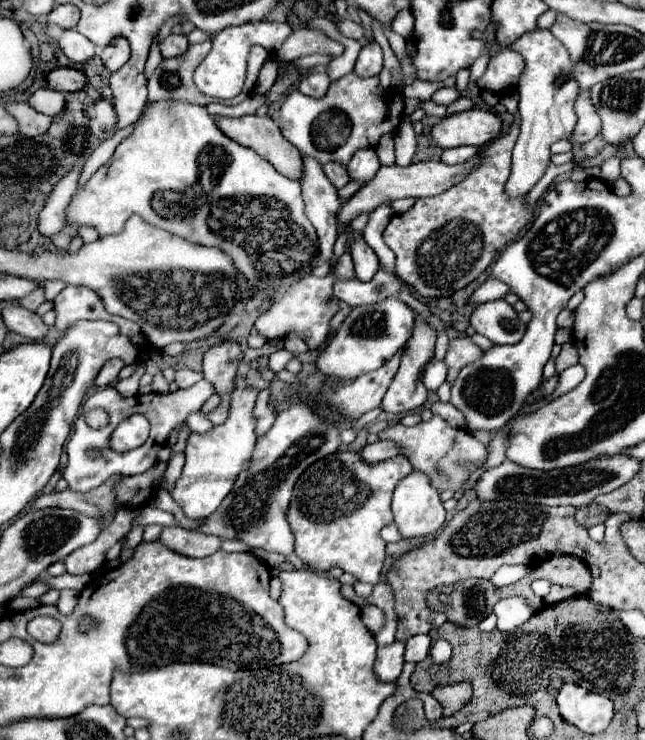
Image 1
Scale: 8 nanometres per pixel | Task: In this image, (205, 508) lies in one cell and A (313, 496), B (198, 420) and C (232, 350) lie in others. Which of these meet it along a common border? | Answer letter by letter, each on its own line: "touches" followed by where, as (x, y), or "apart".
A: apart
B: touches (202, 433)
C: touches (229, 407)

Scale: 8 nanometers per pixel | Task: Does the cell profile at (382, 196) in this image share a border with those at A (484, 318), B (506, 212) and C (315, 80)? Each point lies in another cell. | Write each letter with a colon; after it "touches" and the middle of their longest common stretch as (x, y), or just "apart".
A: apart
B: touches (454, 184)
C: apart

